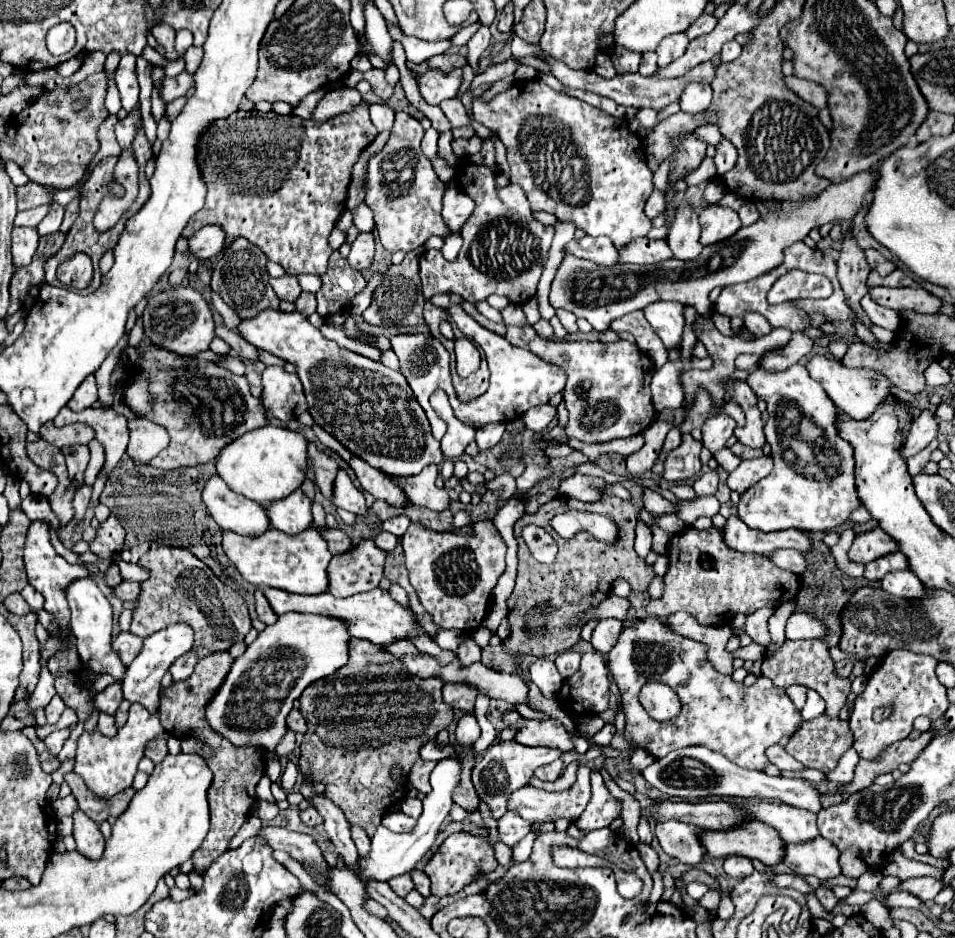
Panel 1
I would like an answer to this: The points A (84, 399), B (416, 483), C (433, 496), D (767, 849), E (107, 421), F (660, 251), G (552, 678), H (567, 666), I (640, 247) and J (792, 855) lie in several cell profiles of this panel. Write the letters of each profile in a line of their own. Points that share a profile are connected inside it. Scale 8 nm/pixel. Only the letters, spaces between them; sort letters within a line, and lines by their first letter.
A
B C
D
E
F I
G
H
J

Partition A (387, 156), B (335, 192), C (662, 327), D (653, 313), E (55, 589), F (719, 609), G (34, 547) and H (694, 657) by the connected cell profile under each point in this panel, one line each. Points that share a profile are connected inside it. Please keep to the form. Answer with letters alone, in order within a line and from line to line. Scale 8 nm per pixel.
A
B
C D
E G
F
H

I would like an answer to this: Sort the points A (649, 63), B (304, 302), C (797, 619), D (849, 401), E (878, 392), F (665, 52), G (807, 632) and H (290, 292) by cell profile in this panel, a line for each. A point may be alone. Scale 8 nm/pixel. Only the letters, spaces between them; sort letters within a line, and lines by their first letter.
A
B
C G
D E
F
H

